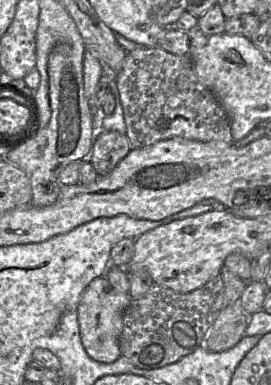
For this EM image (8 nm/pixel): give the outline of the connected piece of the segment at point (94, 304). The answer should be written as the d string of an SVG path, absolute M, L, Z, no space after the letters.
M105 276L93 279L84 290L77 310L79 334L84 350L94 361L113 363L121 356L123 316L130 302L130 295L115 290Z

